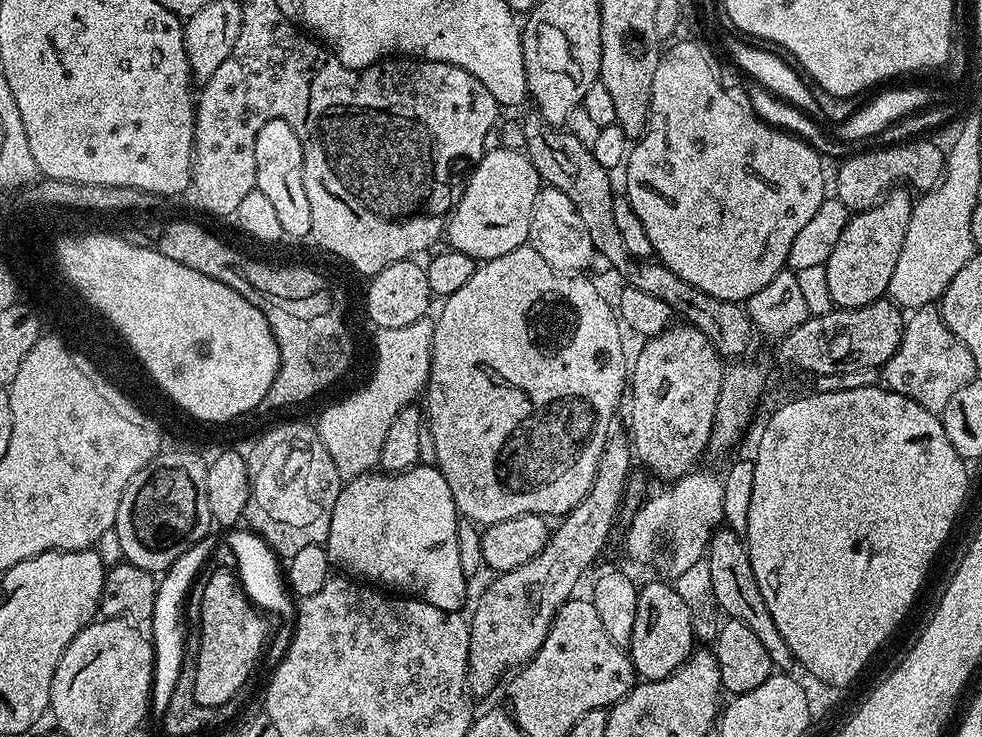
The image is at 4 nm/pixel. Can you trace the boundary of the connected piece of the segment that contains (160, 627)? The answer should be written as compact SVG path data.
M209 534L201 539L190 550L184 551L176 559L165 573L161 575L157 583L154 610L150 621L150 638L153 646L153 669L152 669L152 699L150 701L151 713L156 717L163 717L167 703L170 702L174 692L175 683L178 682L178 673L181 669L184 657L185 638L188 633L187 623L187 600L192 584L201 573L200 570L211 555L215 553L218 541L215 535Z

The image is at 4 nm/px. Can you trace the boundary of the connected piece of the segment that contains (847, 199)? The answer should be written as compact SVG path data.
M916 138L911 142L891 146L876 146L873 152L860 152L857 156L849 155L839 161L835 199L843 202L849 213L855 214L865 212L897 182L912 180L911 187L920 188L919 190L935 188L944 174L945 155L942 150L938 150L937 146L932 145L928 138Z

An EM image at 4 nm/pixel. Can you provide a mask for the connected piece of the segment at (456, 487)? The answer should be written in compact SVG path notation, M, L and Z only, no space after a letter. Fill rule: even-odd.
M515 248L510 254L502 254L493 260L483 261L476 273L454 294L443 301L444 309L440 317L435 317L432 329L432 365L428 371L426 397L426 432L432 435L432 448L436 451L435 467L450 485L450 494L454 494L457 513L465 521L477 526L487 526L510 518L534 514L545 518L563 518L568 515L594 486L598 474L598 462L608 437L613 435L612 423L616 420L616 411L620 408L620 399L626 396L626 381L630 368L624 364L624 340L620 337L622 325L615 307L608 305L608 300L587 280L584 274L569 274L554 270L531 248Z

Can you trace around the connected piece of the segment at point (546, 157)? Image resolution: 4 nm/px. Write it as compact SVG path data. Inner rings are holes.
M532 114L529 120L523 121L526 142L524 148L528 161L534 166L534 170L540 176L541 181L547 187L562 190L570 202L574 202L574 210L582 217L586 226L586 234L590 234L592 251L600 256L617 272L624 276L625 285L642 290L646 294L654 294L654 298L666 302L670 310L681 321L687 322L692 327L702 330L706 338L720 351L721 357L740 358L744 351L752 344L754 329L748 313L737 301L719 300L702 290L698 286L690 286L686 278L678 278L674 270L657 262L652 258L636 259L622 246L622 233L618 231L618 225L614 223L614 210L612 201L612 180L609 169L598 166L598 158L590 148L582 146L574 134L560 126L549 126L540 119L539 115Z

